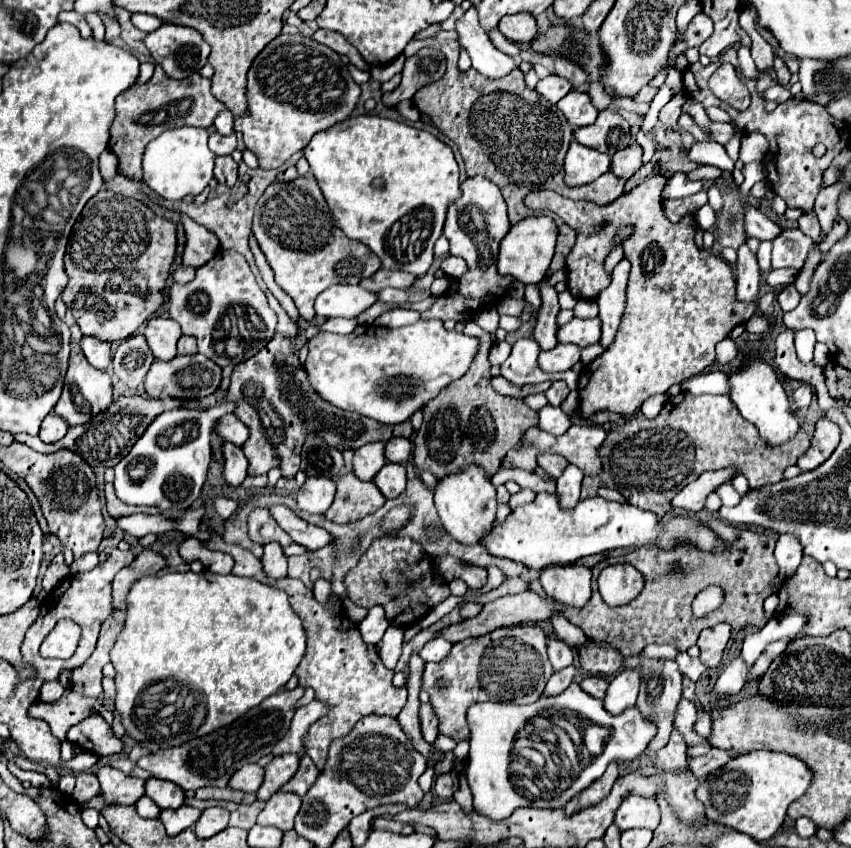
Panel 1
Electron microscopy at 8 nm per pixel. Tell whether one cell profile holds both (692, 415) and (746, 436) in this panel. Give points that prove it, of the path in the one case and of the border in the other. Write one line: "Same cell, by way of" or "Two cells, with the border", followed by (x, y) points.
Same cell, by way of (720, 421)

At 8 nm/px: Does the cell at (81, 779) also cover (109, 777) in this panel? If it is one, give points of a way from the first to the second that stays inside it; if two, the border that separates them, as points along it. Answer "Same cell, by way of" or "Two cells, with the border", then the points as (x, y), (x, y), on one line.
Two cells, with the border (86, 807), (86, 804), (101, 792), (100, 781), (94, 770)

